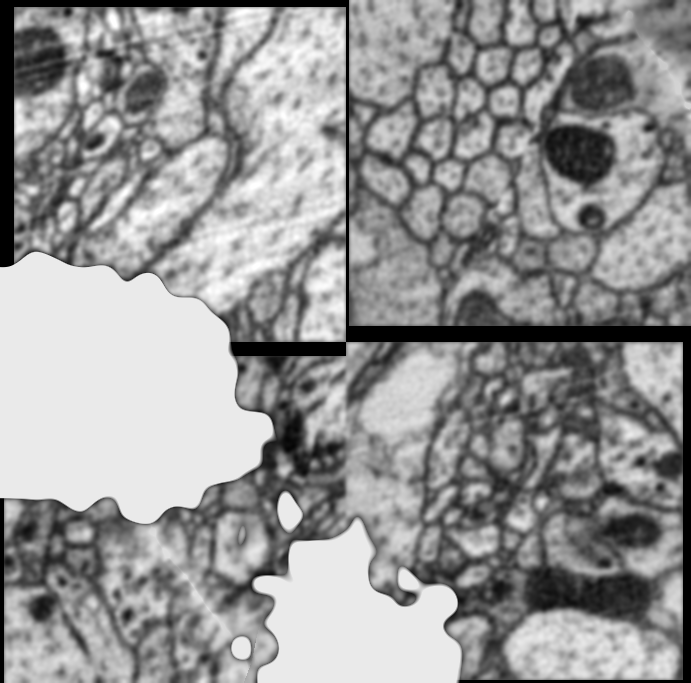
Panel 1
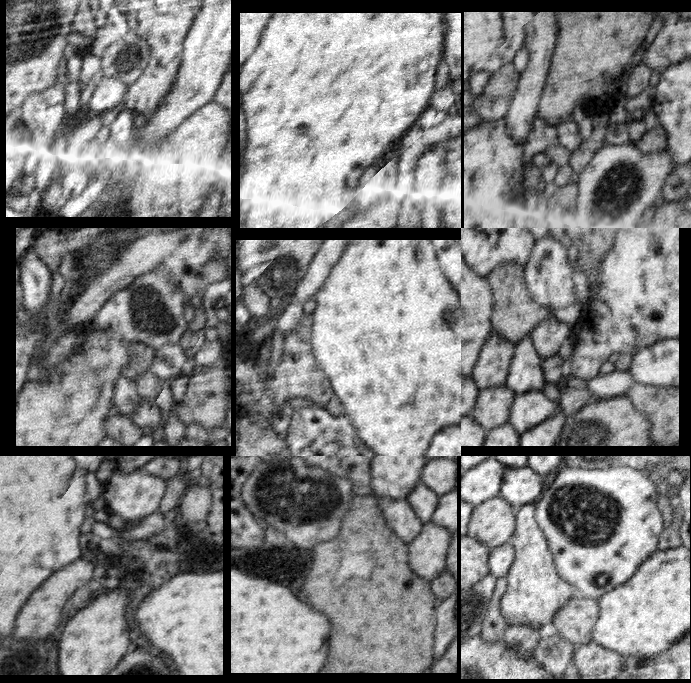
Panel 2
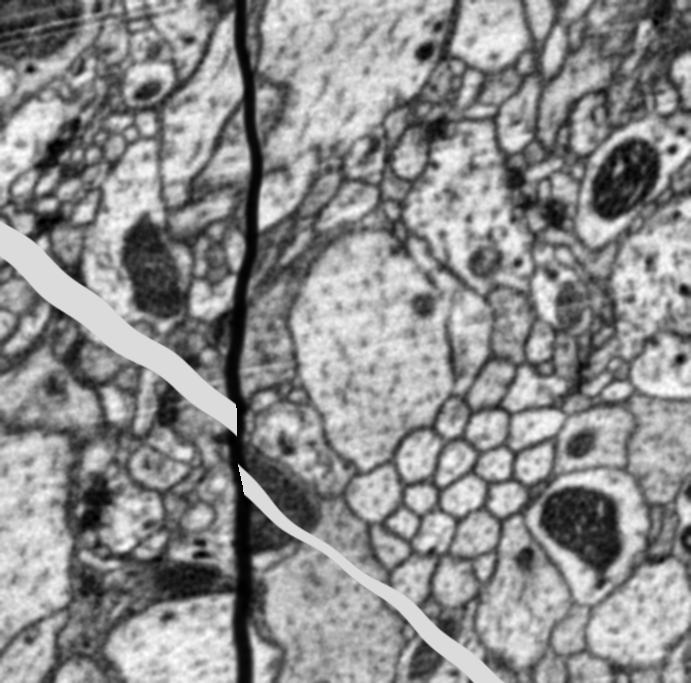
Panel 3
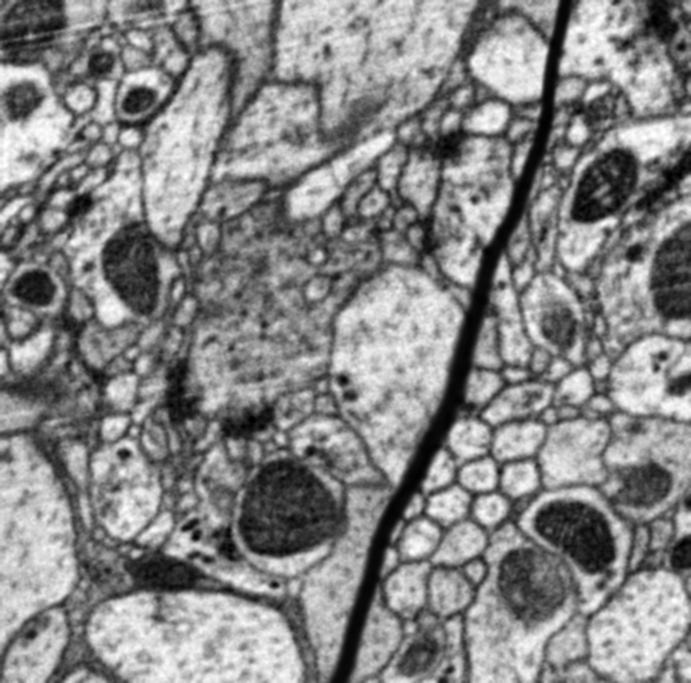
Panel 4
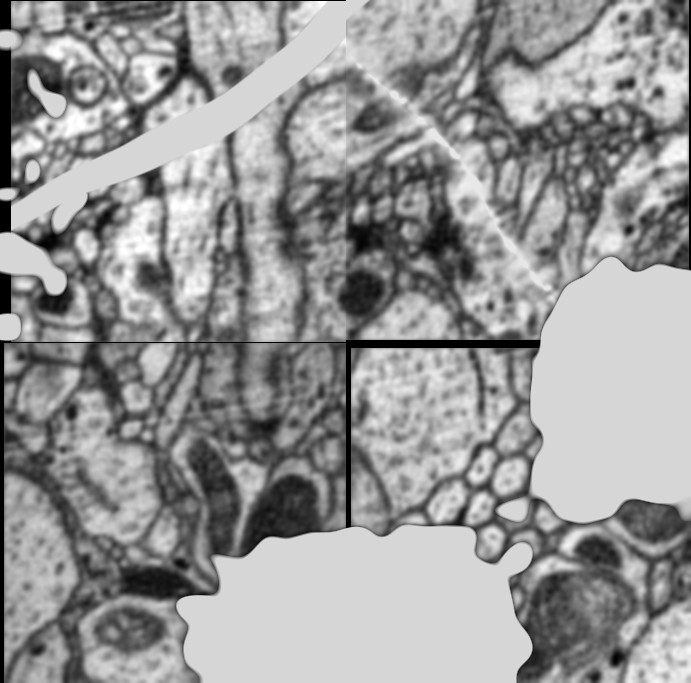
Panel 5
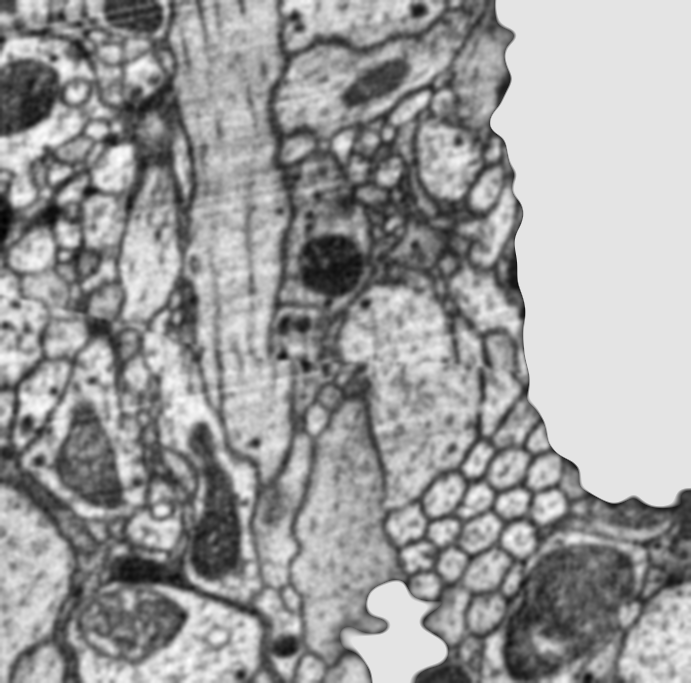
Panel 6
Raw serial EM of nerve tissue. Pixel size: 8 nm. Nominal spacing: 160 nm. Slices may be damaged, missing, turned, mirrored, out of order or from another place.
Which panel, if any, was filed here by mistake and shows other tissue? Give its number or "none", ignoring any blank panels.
none

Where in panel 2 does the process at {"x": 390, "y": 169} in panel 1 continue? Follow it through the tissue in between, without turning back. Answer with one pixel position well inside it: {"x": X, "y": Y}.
{"x": 400, "y": 515}

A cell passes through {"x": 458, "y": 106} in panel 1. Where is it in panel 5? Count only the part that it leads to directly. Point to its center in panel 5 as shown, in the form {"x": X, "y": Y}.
{"x": 482, "y": 509}

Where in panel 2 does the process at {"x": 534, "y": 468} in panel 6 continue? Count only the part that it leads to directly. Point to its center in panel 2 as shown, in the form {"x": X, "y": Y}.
{"x": 531, "y": 409}

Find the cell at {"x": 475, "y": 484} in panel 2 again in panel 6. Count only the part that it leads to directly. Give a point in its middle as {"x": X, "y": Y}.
{"x": 480, "y": 535}

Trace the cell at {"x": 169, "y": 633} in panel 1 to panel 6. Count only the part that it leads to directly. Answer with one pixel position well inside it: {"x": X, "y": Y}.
{"x": 502, "y": 351}

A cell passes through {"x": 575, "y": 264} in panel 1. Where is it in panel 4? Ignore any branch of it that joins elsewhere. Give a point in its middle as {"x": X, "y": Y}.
{"x": 571, "y": 647}

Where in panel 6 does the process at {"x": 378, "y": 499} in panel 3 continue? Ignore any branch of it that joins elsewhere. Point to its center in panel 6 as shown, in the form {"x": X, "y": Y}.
{"x": 411, "y": 525}

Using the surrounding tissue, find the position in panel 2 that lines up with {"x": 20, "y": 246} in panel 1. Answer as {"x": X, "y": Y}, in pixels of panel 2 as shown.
{"x": 18, "y": 209}

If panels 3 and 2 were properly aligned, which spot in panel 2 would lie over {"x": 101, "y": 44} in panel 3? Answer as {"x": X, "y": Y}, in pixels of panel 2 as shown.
{"x": 75, "y": 49}

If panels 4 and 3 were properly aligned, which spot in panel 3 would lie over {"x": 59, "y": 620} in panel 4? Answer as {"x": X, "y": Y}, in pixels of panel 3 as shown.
{"x": 51, "y": 641}

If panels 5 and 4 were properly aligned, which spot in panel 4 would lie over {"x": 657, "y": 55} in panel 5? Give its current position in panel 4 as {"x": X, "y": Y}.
{"x": 638, "y": 45}

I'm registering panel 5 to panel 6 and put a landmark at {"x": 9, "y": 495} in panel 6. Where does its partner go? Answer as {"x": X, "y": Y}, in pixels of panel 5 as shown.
{"x": 9, "y": 504}

